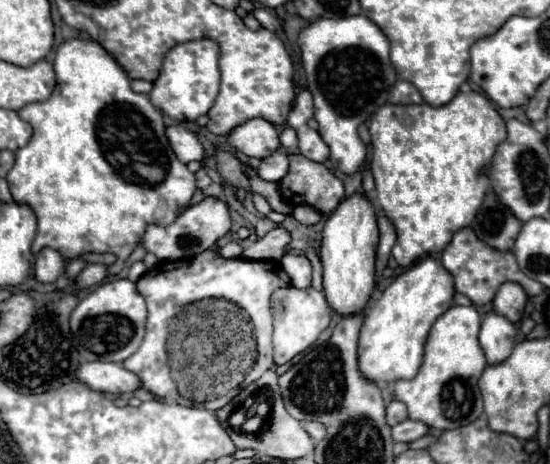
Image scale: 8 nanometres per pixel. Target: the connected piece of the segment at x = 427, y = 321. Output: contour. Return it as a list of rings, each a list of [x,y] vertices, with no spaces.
[[[424,257],[424,259],[416,261],[408,271],[398,275],[390,283],[390,287],[382,293],[382,297],[370,305],[370,309],[364,317],[364,325],[360,329],[360,339],[358,339],[360,373],[374,383],[412,379],[418,373],[418,367],[422,365],[422,347],[426,345],[426,335],[430,333],[434,319],[438,319],[438,315],[442,315],[442,311],[446,311],[446,307],[452,307],[454,295],[456,295],[456,291],[454,291],[454,283],[450,283],[450,275],[446,275],[446,271],[442,271],[442,263],[438,263],[438,259],[434,259],[434,257]]]

